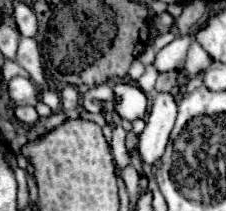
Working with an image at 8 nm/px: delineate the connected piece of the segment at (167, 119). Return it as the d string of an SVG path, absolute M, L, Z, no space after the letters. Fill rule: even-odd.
M159 93L153 99L151 111L145 121L145 129L139 135L137 151L141 155L143 165L155 165L169 141L169 133L173 129L177 117L177 103L171 93Z

